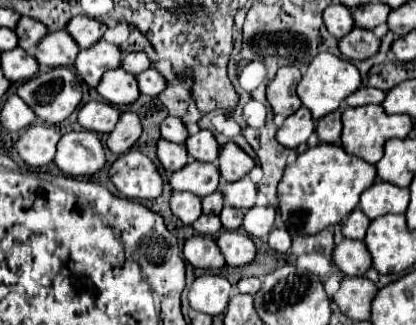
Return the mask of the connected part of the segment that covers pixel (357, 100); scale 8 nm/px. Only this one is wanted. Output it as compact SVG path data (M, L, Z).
M362 86L354 94L350 94L344 102L346 106L364 106L364 104L382 104L384 98L386 98L386 92L382 92L380 88Z

